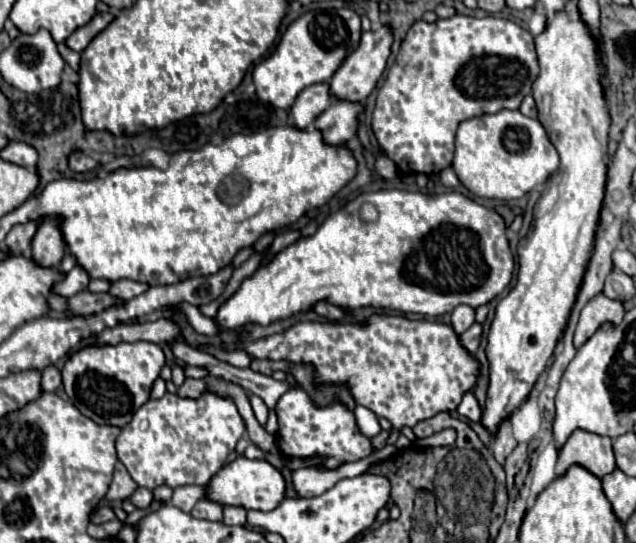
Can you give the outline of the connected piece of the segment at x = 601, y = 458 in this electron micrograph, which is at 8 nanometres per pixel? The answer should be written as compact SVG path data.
M574 433L570 441L562 447L562 453L556 463L556 475L562 477L572 465L580 465L588 469L598 479L616 471L614 453L612 453L612 439L598 437L594 433Z

